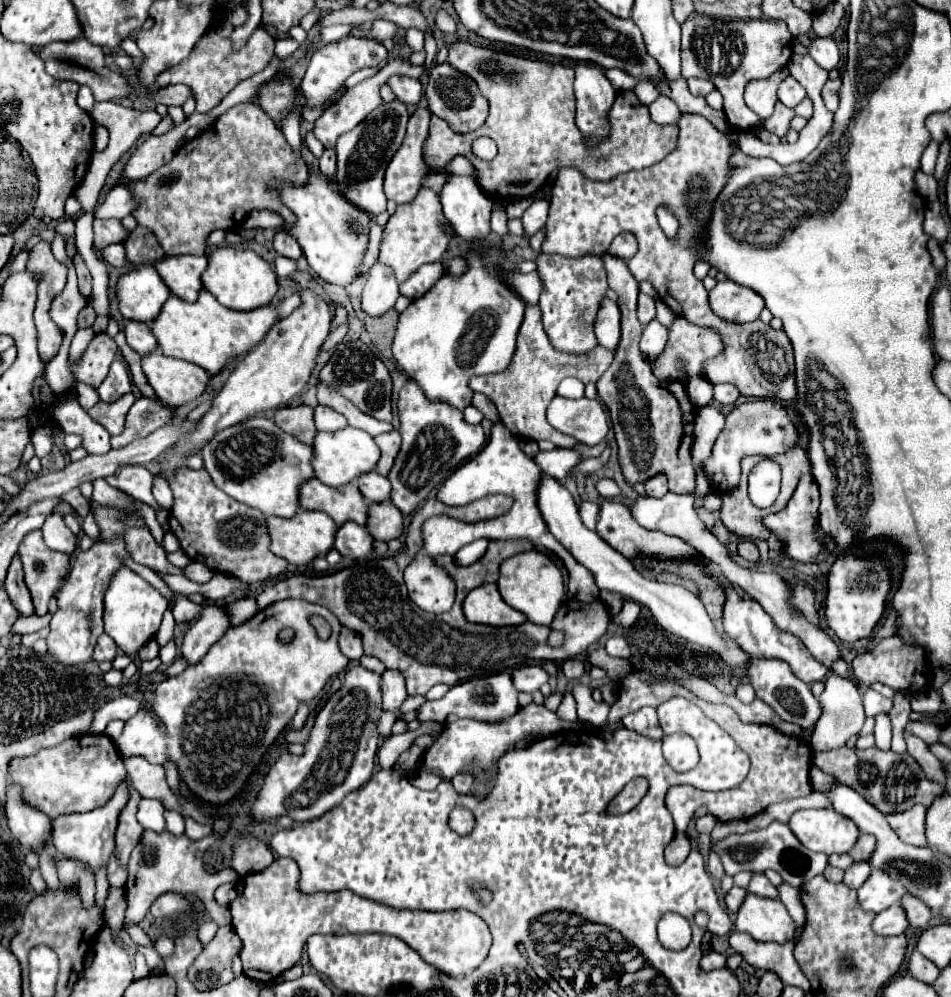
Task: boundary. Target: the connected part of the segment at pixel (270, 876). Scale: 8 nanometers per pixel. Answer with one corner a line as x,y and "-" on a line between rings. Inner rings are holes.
280,857
268,869
240,877
236,883
238,897
230,903
232,925
242,939
240,957
244,963
244,975
254,981
274,981
294,967
306,939
314,933
388,933
406,941
426,963
438,967
450,977
472,973
490,951
490,929
478,915
466,909
446,913
398,911
352,891
302,895
298,891
298,875
298,865
292,863
292,859

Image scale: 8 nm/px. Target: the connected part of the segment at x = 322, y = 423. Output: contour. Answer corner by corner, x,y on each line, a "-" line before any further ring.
318,405
314,409
314,421
316,421
318,431
340,431
340,429
348,427
344,415
340,415
338,411
324,407
324,405

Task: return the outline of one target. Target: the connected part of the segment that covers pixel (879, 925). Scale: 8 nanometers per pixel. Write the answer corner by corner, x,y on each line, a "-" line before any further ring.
900,903
878,913
872,923
872,927
878,935
902,935
908,929
908,925
910,923
906,919
906,911
902,911

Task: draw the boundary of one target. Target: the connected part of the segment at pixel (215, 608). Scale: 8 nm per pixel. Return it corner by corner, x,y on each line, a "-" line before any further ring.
206,605
198,621
194,621
194,625
184,635
184,643
182,643
184,661
188,665
198,663
206,655
210,645
224,635
226,627
230,627
230,623
224,605

